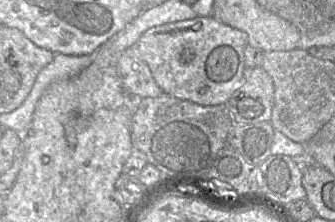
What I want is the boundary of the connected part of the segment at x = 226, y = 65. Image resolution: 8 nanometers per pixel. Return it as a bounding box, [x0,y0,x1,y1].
[130,16,248,106]

